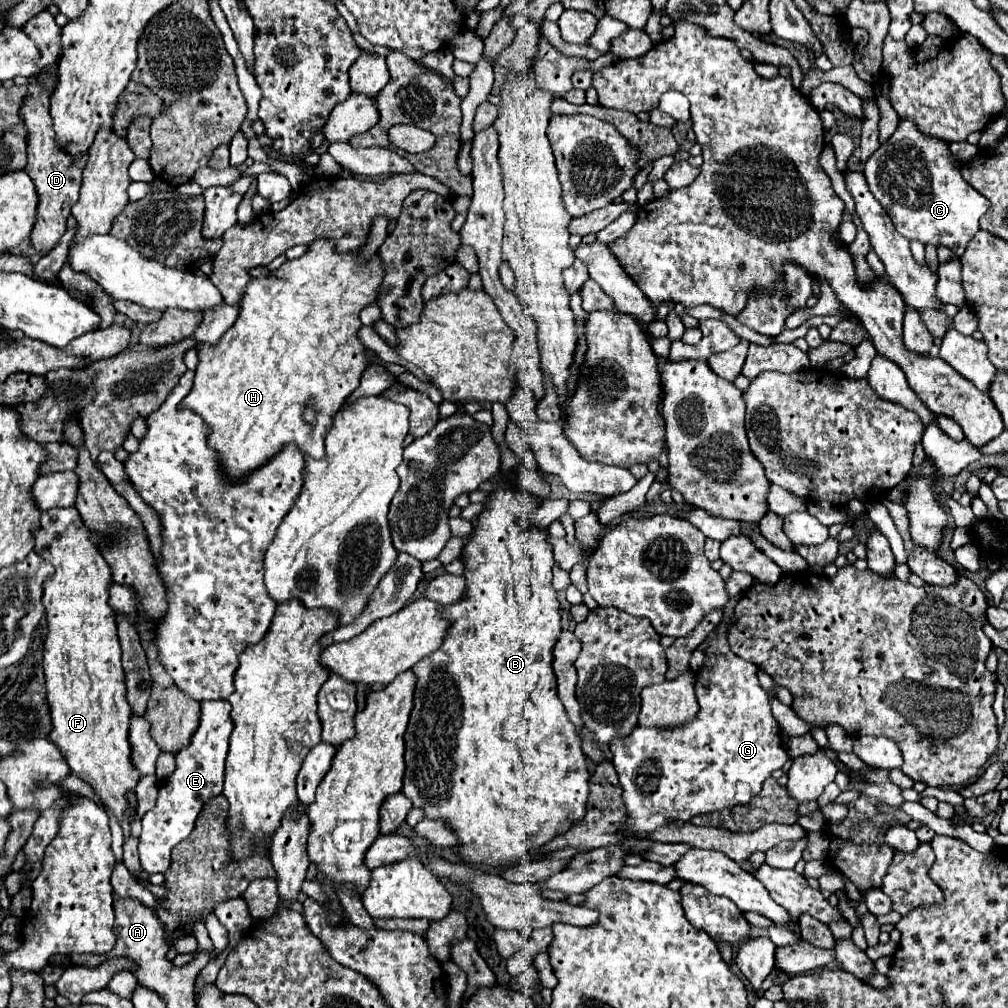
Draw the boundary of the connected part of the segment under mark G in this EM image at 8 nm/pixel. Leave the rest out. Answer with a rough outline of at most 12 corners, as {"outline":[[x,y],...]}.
{"outline":[[716,628],[680,730],[610,742],[632,834],[744,804],[788,760]]}

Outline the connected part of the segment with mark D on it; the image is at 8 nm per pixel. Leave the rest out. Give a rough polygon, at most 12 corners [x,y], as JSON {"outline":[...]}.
{"outline":[[28,84],[22,118],[38,194],[30,242],[40,254],[64,236],[82,166],[56,146],[50,90]]}

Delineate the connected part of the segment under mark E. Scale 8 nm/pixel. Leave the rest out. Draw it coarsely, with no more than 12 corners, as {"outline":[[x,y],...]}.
{"outline":[[228,700],[200,726],[142,818],[140,864],[170,866],[204,804],[222,794]]}

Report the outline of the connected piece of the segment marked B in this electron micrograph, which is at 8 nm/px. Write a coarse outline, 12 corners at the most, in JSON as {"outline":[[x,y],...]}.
{"outline":[[494,488],[406,730],[466,862],[542,858],[588,768],[540,500]]}

